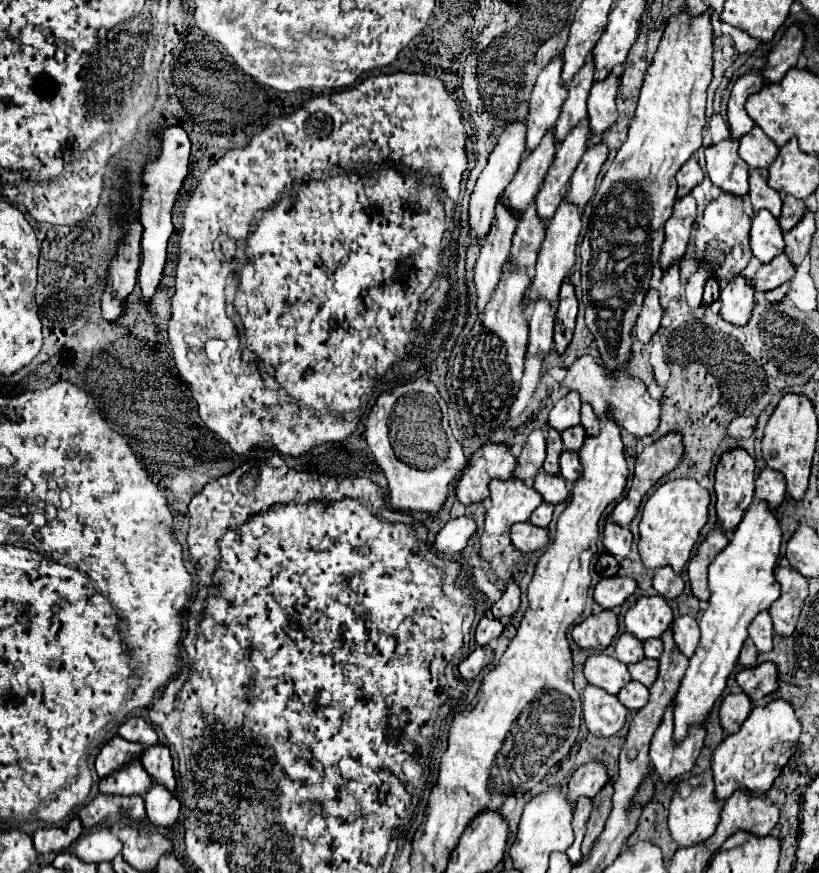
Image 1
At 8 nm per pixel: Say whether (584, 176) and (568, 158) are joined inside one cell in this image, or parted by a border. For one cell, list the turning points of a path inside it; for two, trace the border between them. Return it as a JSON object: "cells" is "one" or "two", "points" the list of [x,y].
{"cells":"two","points":[[565,201],[569,183],[587,147]]}

